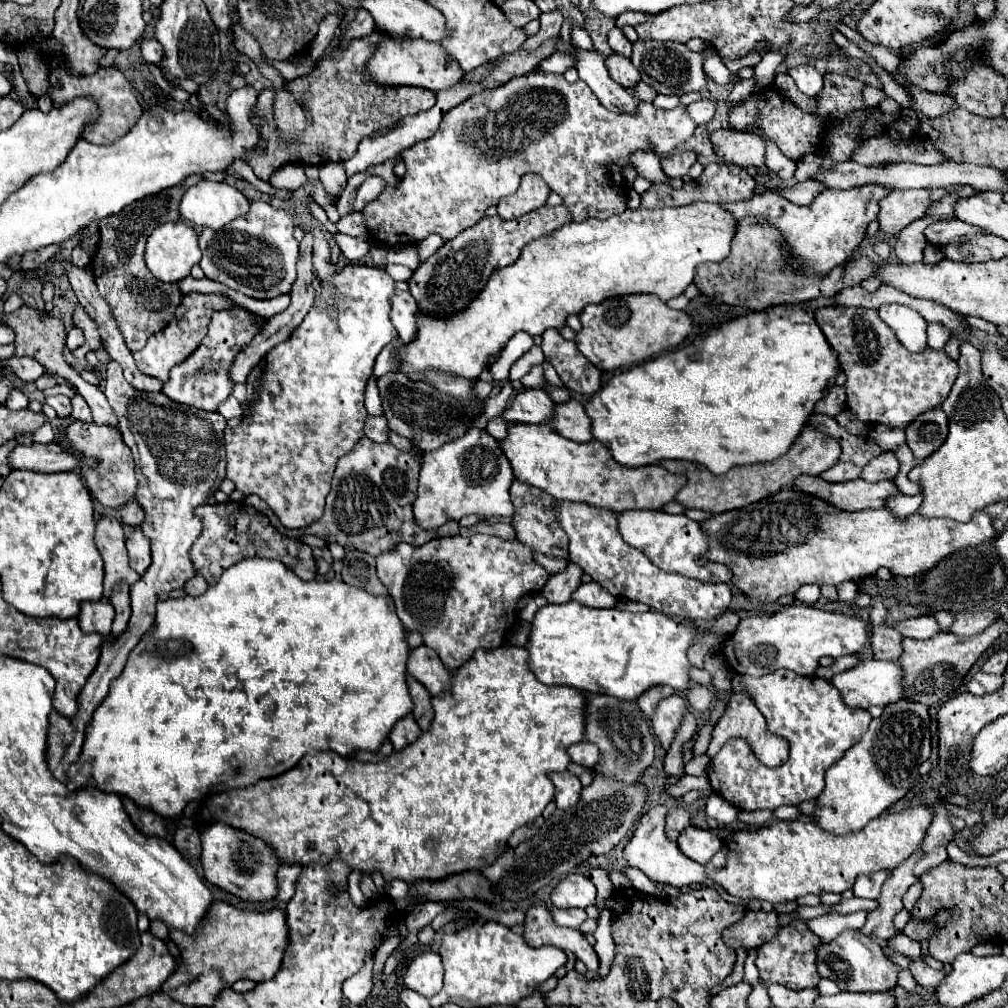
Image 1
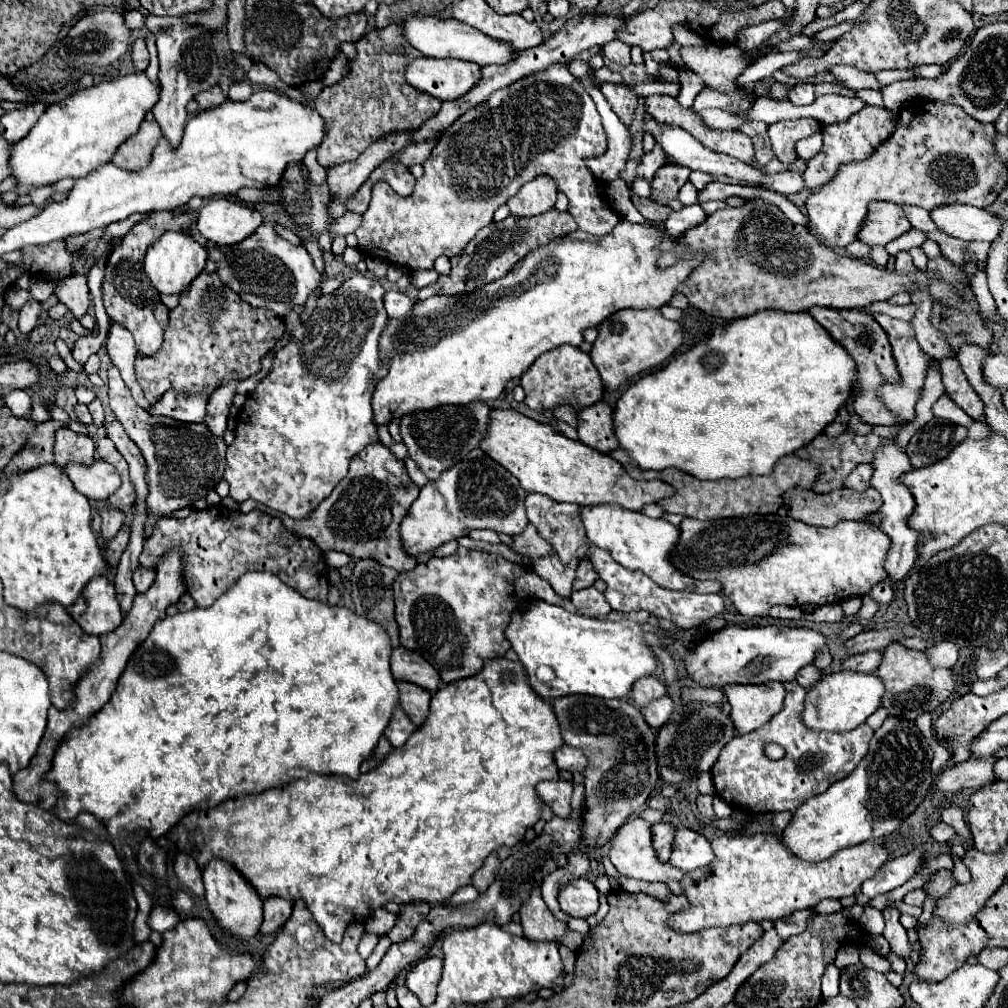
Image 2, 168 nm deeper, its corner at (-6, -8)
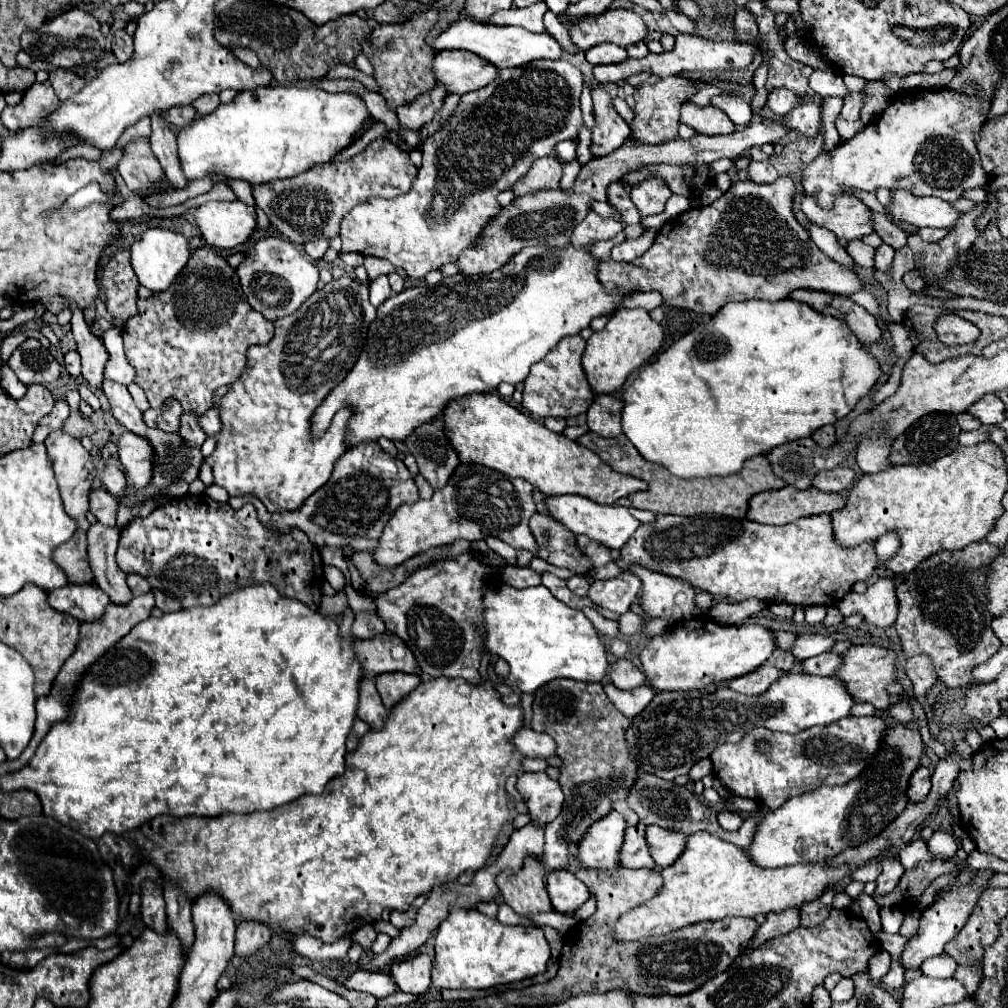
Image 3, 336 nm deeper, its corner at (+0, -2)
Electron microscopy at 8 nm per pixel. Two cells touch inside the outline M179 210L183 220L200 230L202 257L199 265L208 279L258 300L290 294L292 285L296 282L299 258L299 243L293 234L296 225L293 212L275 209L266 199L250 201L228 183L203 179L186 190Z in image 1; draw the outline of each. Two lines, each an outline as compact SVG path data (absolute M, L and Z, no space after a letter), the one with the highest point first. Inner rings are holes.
M201 179L182 196L180 215L198 230L221 229L250 212L251 201L241 191L224 182Z
M251 200L250 212L221 229L199 231L200 267L206 277L258 300L290 294L297 278L299 243L294 238L293 212L275 209L268 200Z

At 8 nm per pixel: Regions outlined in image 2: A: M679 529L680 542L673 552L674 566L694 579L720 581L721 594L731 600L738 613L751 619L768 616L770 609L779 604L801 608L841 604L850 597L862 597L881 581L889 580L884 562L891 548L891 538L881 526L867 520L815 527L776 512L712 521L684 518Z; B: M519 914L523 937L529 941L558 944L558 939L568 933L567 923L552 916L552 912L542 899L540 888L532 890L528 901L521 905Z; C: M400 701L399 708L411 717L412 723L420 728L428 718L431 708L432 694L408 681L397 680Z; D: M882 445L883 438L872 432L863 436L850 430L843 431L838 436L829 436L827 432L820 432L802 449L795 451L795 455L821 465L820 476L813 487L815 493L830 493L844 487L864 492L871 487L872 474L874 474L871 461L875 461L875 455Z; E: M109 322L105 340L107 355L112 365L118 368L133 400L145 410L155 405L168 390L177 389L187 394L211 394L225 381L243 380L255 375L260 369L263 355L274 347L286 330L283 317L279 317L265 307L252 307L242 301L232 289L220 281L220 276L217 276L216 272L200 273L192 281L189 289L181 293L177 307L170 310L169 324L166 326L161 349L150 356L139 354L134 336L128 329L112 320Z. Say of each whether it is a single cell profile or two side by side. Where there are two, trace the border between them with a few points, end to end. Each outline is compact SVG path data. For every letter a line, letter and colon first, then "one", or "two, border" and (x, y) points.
A: one
B: one
C: one
D: two, border (870, 463), (864, 462), (854, 468), (847, 475), (844, 483), (845, 486)
E: two, border (138, 353), (134, 360), (135, 377), (144, 397), (151, 404)

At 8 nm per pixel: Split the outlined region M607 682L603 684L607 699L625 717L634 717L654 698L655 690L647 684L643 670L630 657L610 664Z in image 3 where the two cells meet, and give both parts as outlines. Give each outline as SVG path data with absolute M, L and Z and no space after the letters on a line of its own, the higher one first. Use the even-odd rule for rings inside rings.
M628 656L618 658L610 664L607 680L614 687L625 691L632 690L642 684L647 684L643 670L634 665Z
M612 683L603 684L607 699L610 700L615 709L618 709L625 717L634 717L643 711L654 698L655 690L650 684L642 684L632 690L625 691L614 687Z

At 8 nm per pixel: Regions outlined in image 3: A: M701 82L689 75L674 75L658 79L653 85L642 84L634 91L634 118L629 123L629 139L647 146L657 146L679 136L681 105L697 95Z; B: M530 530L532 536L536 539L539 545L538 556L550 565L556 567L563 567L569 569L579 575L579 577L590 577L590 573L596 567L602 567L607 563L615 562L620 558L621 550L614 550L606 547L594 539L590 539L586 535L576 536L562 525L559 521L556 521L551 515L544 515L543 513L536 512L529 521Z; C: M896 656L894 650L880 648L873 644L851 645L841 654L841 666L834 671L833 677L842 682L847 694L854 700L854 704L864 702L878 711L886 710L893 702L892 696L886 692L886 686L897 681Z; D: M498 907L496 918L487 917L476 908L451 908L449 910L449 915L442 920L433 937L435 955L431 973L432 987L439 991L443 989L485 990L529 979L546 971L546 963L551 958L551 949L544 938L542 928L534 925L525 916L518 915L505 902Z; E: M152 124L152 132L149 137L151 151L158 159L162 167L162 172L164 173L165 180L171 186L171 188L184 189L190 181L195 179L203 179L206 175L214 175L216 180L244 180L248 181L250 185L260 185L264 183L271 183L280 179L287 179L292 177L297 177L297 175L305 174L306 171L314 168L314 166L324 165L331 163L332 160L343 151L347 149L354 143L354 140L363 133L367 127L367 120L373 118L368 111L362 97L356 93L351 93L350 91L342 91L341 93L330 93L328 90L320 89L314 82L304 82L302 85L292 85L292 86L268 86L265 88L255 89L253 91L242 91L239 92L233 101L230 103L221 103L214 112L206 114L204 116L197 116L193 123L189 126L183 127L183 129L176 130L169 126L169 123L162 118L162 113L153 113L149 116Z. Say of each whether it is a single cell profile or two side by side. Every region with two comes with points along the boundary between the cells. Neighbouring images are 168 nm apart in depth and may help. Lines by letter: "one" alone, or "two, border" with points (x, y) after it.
A: one
B: two, border (577, 536), (578, 545), (594, 568)
C: one
D: two, border (496, 918), (503, 924), (536, 926)
E: two, border (176, 130), (176, 146), (180, 167), (183, 175), (189, 181)

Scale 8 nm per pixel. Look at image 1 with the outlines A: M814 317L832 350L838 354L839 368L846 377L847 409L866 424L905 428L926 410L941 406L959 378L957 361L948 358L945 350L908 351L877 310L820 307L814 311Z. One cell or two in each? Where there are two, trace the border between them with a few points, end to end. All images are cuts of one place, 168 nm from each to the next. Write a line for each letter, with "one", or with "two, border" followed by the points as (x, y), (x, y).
A: one

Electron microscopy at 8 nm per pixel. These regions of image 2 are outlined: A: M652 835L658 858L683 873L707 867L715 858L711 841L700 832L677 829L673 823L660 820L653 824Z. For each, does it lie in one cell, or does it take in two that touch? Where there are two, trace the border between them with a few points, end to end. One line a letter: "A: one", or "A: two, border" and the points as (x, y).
A: two, border (677, 829), (671, 846), (669, 861)

